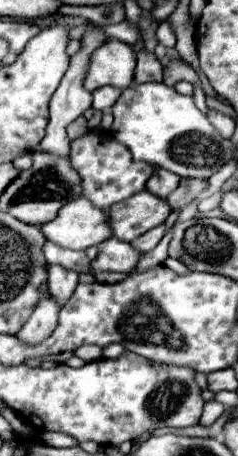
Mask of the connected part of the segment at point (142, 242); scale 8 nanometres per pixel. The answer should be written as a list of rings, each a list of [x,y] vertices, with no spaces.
[[[165,224],[155,226],[153,230],[145,232],[145,234],[143,234],[143,236],[139,236],[139,238],[135,238],[135,240],[131,242],[131,246],[133,246],[133,248],[137,248],[139,252],[149,252],[149,250],[153,250],[153,248],[159,244],[159,240],[163,238],[165,230],[167,230],[167,226],[165,226]]]

